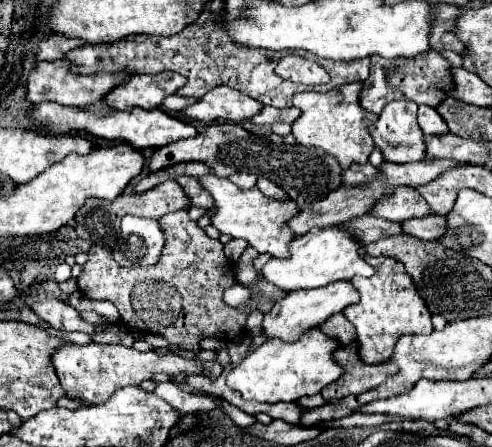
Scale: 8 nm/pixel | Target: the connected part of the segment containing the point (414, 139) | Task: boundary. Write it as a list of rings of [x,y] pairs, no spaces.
[[[391,101],[369,127],[369,133],[385,161],[409,163],[425,157],[425,139],[417,125],[417,103]]]

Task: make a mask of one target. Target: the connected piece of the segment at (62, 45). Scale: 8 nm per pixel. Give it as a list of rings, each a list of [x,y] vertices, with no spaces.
[[[53,35],[53,37],[47,37],[45,41],[39,43],[39,47],[35,49],[35,55],[39,61],[57,61],[57,59],[63,59],[71,49],[77,49],[83,45],[85,45],[83,39]]]

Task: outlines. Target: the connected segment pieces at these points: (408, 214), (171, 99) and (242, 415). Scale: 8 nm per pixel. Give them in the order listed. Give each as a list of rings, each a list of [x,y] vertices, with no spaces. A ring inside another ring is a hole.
[[[397,187],[391,199],[385,199],[383,203],[377,203],[371,211],[375,217],[383,217],[389,221],[409,221],[415,217],[427,217],[433,215],[431,207],[425,203],[425,199],[419,195],[417,189],[411,187]]]
[[[173,94],[165,98],[165,103],[163,103],[163,109],[165,109],[165,111],[179,112],[189,105],[195,103],[196,101],[197,99],[192,97],[189,98]]]
[[[220,400],[219,405],[223,408],[228,417],[239,427],[249,427],[256,422],[255,416],[251,416],[244,411],[241,411],[238,407],[231,405],[226,401]]]

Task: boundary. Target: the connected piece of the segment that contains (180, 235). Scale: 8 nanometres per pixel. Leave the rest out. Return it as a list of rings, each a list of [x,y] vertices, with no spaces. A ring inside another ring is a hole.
[[[175,211],[159,219],[167,235],[167,245],[163,249],[163,259],[153,267],[119,267],[111,251],[93,245],[89,249],[89,259],[77,277],[79,291],[89,299],[111,301],[121,315],[121,321],[141,333],[153,333],[165,337],[171,345],[185,351],[199,351],[199,341],[205,337],[235,339],[241,337],[245,321],[251,311],[261,311],[263,315],[271,311],[275,301],[287,293],[259,279],[255,287],[249,287],[251,301],[247,307],[235,309],[223,301],[223,291],[235,283],[235,265],[225,257],[223,245],[205,235],[205,231],[189,219],[187,211]]]

